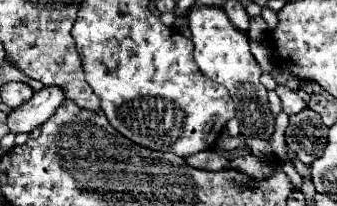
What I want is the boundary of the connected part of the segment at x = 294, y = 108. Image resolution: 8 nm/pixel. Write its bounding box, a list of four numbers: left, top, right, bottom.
[275,86,307,116]

